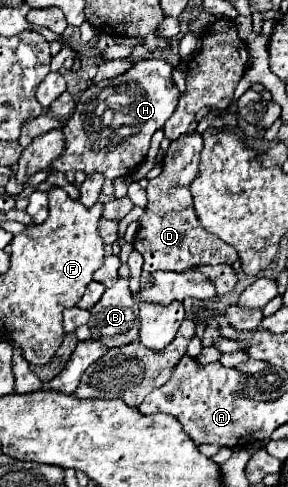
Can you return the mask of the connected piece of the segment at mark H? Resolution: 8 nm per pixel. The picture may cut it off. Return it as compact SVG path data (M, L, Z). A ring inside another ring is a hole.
M148 58L134 64L128 72L114 80L104 80L102 84L92 84L78 98L74 114L64 126L66 148L62 156L48 168L28 179L27 186L36 187L44 182L52 172L82 170L86 174L100 172L104 178L116 180L118 176L128 176L148 154L150 138L164 122L174 114L180 92L172 82L172 66L164 60ZM104 112L114 112L110 126L102 124Z

